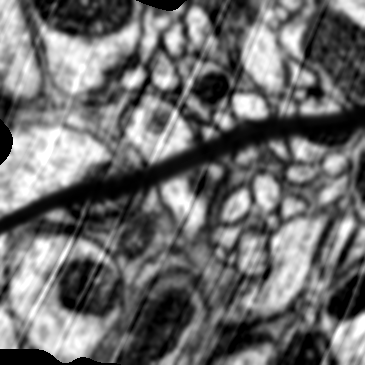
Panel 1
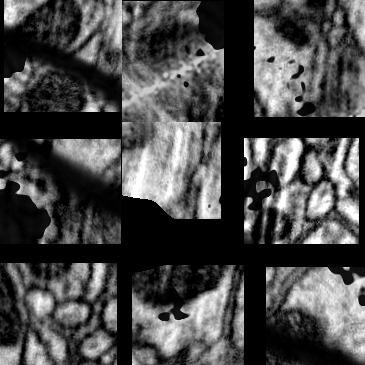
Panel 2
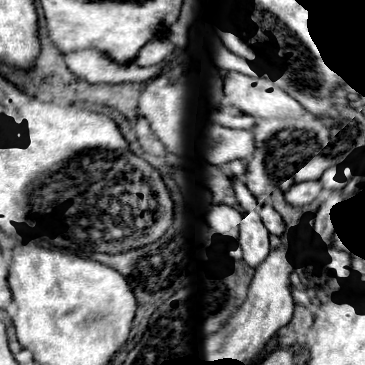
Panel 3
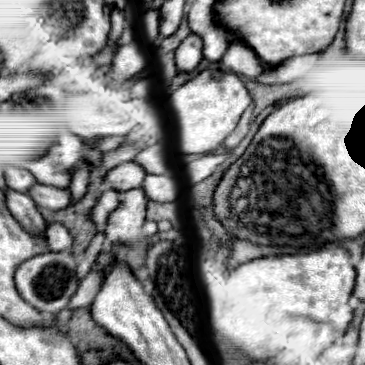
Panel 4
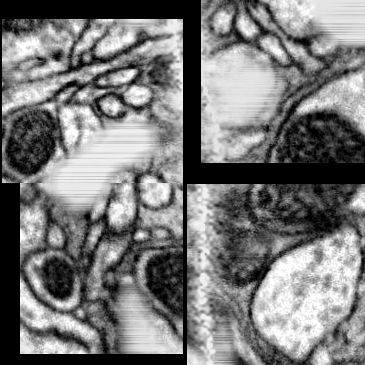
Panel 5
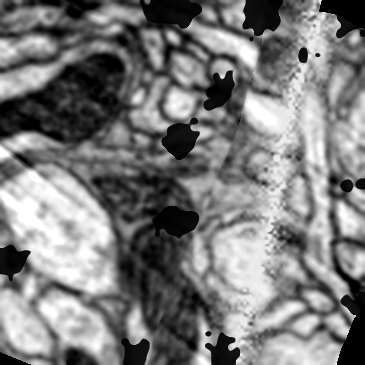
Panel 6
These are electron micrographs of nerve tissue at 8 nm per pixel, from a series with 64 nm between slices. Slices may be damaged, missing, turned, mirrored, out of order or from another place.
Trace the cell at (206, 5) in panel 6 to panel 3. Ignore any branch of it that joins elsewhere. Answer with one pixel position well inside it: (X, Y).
(248, 201)

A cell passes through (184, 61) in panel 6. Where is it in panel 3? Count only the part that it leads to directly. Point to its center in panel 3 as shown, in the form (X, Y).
(256, 242)

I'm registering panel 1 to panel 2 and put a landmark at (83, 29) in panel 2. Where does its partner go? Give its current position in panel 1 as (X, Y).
(301, 43)

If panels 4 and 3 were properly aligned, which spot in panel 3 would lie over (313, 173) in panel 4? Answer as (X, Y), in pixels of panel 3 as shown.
(36, 176)

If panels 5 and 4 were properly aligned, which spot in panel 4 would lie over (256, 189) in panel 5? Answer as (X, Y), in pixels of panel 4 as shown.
(236, 183)

